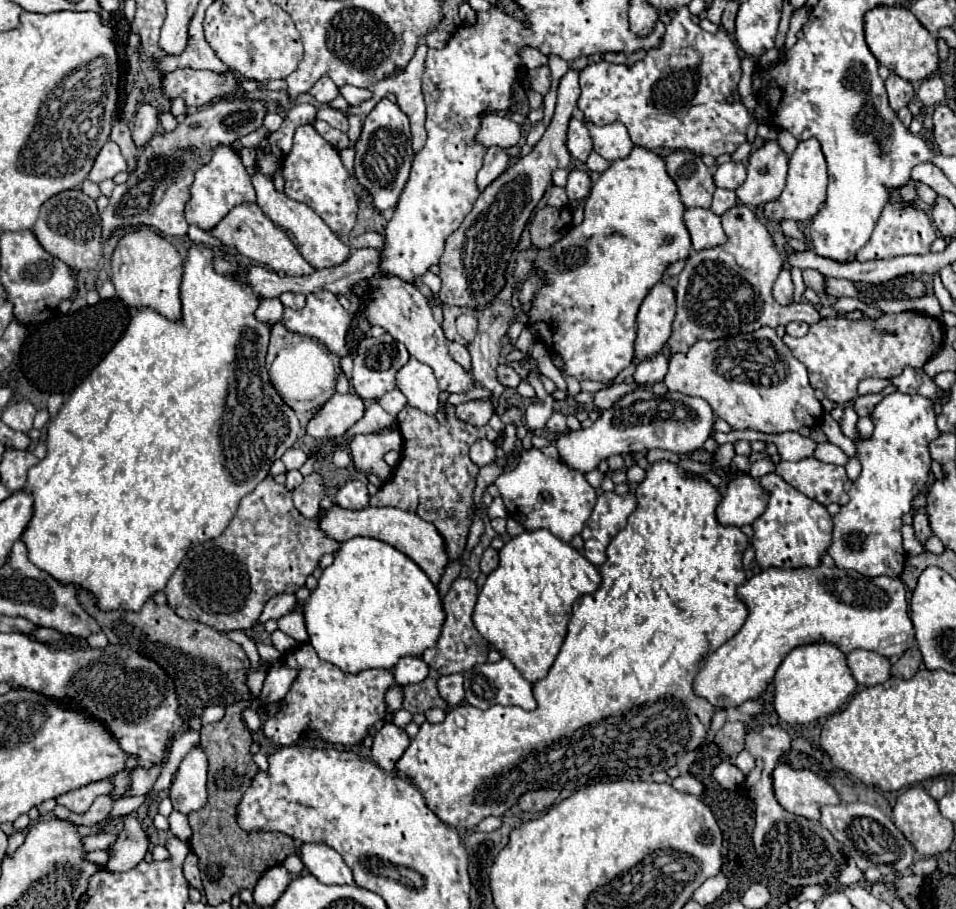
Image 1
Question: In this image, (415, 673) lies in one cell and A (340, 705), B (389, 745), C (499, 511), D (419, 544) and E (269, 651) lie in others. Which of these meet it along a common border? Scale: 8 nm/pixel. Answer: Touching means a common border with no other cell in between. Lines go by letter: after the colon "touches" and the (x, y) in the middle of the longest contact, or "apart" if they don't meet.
A: touches (393, 677)
B: apart
C: apart
D: apart
E: apart

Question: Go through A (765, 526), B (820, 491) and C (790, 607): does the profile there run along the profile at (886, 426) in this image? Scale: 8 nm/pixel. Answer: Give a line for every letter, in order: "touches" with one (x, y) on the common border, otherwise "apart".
A: touches (831, 534)
B: touches (848, 495)
C: touches (867, 575)

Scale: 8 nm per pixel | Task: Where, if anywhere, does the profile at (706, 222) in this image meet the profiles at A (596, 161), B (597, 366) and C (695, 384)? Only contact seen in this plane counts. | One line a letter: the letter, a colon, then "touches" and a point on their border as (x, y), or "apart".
A: apart
B: touches (687, 229)
C: apart

